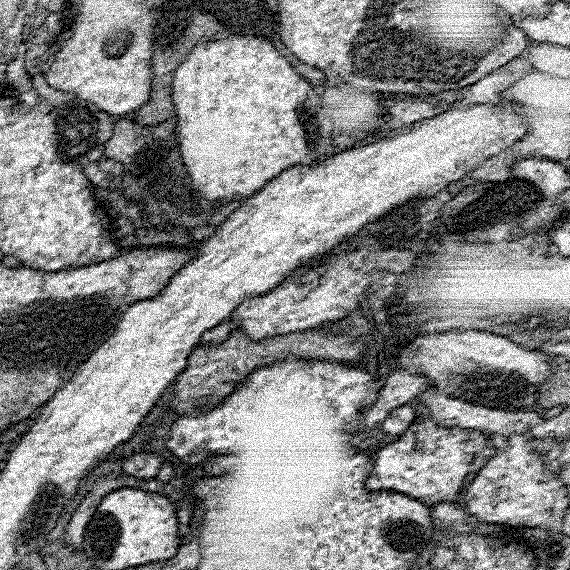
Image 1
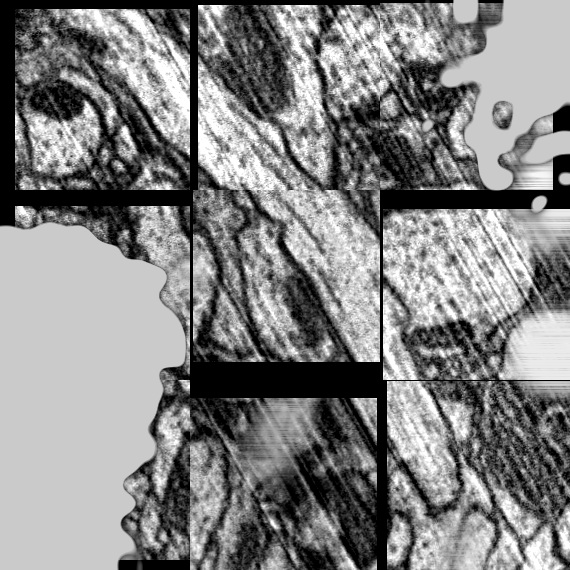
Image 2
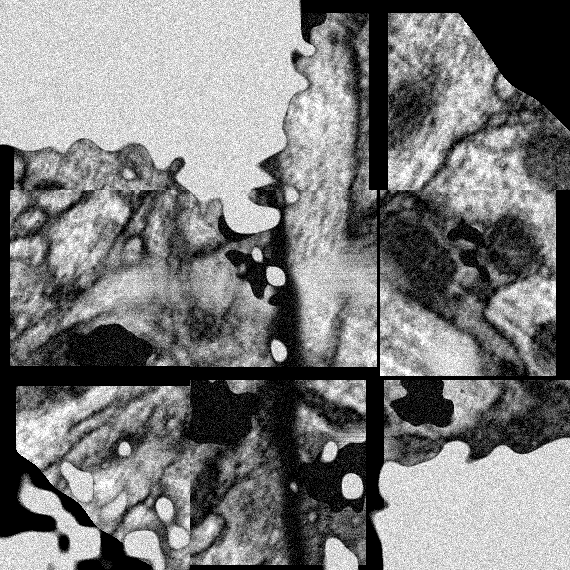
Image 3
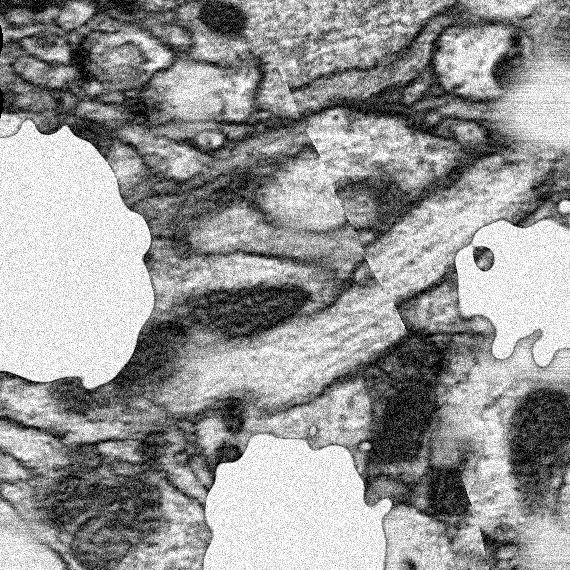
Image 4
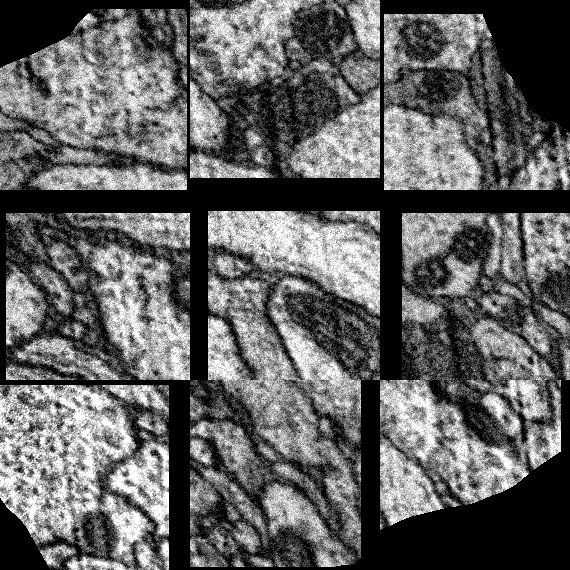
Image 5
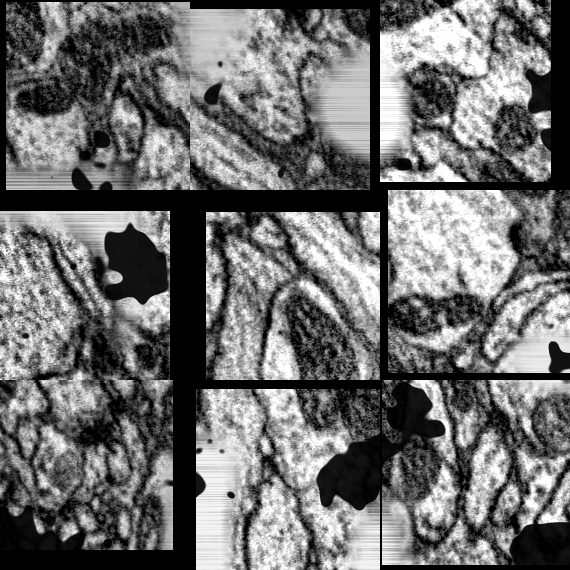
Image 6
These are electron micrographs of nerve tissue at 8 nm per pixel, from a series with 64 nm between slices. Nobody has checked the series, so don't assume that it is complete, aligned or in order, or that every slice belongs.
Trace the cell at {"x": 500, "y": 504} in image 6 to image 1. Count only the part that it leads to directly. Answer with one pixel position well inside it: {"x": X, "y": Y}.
{"x": 558, "y": 60}

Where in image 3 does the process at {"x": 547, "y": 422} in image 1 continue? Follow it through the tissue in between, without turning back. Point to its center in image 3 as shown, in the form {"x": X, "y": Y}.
{"x": 38, "y": 333}

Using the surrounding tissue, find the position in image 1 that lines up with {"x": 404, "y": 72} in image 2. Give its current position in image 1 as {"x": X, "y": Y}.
{"x": 64, "y": 159}

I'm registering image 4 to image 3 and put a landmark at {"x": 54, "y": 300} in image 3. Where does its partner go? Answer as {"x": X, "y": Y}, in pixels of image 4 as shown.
{"x": 125, "y": 103}

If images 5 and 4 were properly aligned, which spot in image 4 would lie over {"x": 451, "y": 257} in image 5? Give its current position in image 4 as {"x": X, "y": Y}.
{"x": 231, "y": 441}

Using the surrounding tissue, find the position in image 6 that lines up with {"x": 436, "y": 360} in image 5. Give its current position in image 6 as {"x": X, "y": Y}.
{"x": 372, "y": 406}

